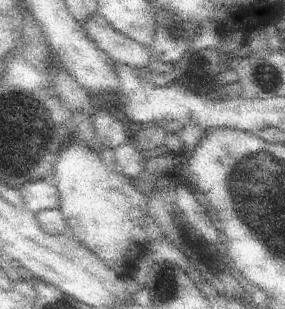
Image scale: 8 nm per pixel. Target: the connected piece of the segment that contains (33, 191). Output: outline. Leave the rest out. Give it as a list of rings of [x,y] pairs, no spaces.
[[[37,180],[37,182],[25,184],[19,192],[25,200],[23,208],[33,210],[35,214],[39,214],[41,210],[59,210],[61,208],[61,196],[53,182]]]

